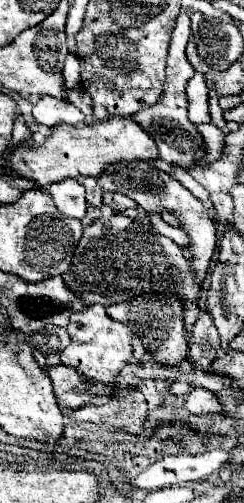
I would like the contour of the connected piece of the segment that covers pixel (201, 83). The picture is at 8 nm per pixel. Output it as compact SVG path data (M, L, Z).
M195 74L187 84L187 96L189 96L189 120L199 122L211 122L209 120L209 96L205 86L205 76Z

